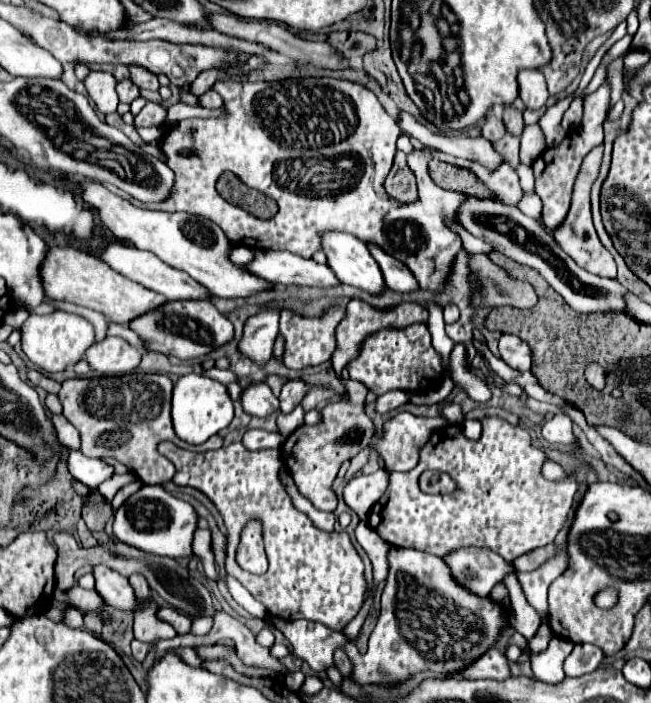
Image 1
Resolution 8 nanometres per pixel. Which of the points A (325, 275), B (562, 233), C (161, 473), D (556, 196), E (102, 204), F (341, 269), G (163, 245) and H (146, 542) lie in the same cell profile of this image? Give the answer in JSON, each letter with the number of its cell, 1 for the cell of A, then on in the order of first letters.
{"A":1,"B":2,"C":3,"D":4,"E":5,"F":6,"G":5,"H":7}

